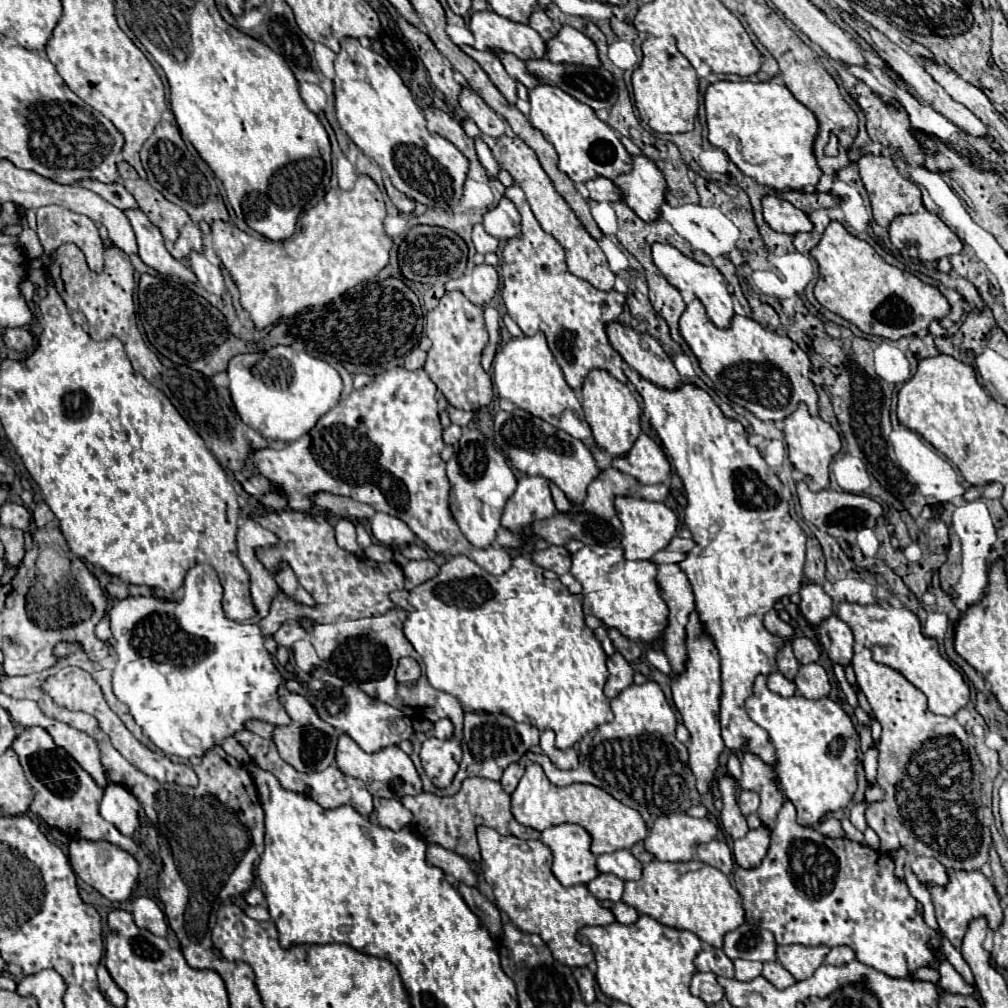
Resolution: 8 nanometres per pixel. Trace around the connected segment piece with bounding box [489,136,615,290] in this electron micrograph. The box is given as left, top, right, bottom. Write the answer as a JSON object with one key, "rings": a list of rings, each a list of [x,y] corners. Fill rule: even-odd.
{"rings":[[[507,136],[493,140],[489,146],[491,146],[495,160],[501,164],[501,168],[507,170],[511,174],[511,178],[525,192],[525,198],[531,204],[531,210],[533,210],[535,218],[539,220],[541,228],[563,246],[569,272],[575,274],[577,278],[587,280],[589,284],[593,284],[599,290],[611,290],[615,284],[615,274],[609,270],[603,250],[599,248],[597,240],[593,240],[589,236],[589,232],[581,226],[581,222],[577,220],[577,216],[573,214],[569,204],[561,198],[561,194],[557,194],[557,190],[553,190],[553,182],[545,174],[545,170],[541,170],[541,164],[537,162],[537,156],[533,154],[533,150],[529,150],[529,146],[525,146],[525,142],[521,142],[519,138],[507,138]]]}

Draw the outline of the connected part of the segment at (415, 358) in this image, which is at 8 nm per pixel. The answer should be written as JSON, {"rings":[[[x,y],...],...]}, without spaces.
{"rings":[[[415,346],[409,354],[407,354],[407,358],[405,358],[405,368],[407,370],[419,370],[419,368],[423,368],[425,366],[425,352],[419,348],[419,346]]]}

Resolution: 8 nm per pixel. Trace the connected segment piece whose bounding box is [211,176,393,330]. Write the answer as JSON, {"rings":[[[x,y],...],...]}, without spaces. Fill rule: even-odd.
{"rings":[[[359,176],[353,190],[329,190],[319,204],[308,207],[300,218],[301,229],[287,240],[271,242],[267,238],[253,238],[237,226],[221,220],[211,224],[211,236],[219,260],[223,262],[239,290],[241,306],[249,312],[255,330],[263,330],[279,322],[281,318],[295,316],[305,308],[329,304],[333,298],[341,296],[345,290],[357,286],[359,282],[375,278],[387,266],[389,250],[393,244],[391,238],[383,232],[383,220],[385,202],[377,184],[369,176]]]}

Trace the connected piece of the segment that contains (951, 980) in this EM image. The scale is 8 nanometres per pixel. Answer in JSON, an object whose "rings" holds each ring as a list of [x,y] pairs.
{"rings":[[[941,958],[939,960],[939,974],[941,974],[941,978],[939,978],[939,982],[937,982],[937,986],[939,988],[943,988],[943,990],[949,990],[949,992],[957,992],[957,994],[965,994],[965,996],[971,996],[973,994],[973,986],[969,986],[957,972],[955,972],[955,968],[945,960],[945,958]]]}

